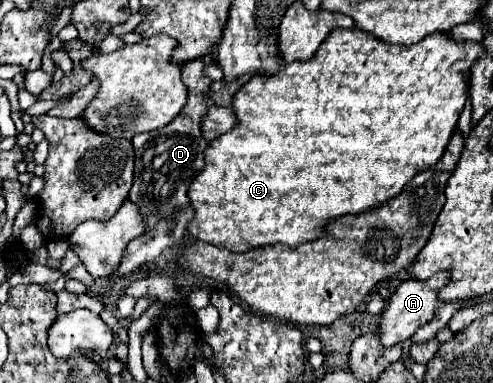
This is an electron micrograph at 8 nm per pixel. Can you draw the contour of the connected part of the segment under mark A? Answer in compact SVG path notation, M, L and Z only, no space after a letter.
M436 273L432 275L430 279L426 281L404 281L400 283L400 287L392 293L388 305L384 307L382 315L380 315L380 321L378 321L378 337L380 337L380 345L382 347L392 347L392 345L398 345L406 339L410 339L414 335L414 331L428 323L432 317L434 317L434 307L438 307L438 291L444 287L444 283L448 281L446 277L448 273Z

